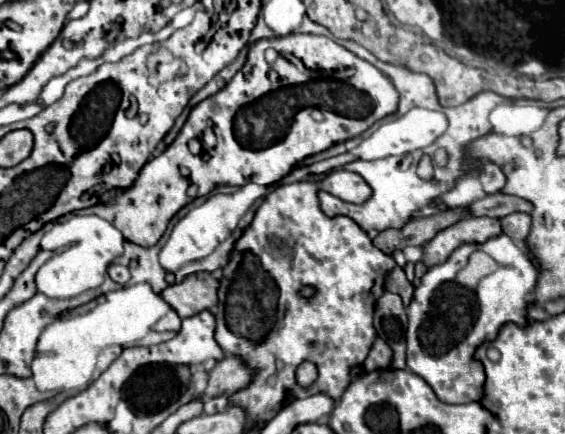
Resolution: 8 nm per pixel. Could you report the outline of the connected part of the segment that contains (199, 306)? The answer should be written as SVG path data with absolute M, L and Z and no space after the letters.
M192 273L182 283L174 283L160 293L164 301L184 319L204 309L212 309L218 301L218 281L210 273Z

